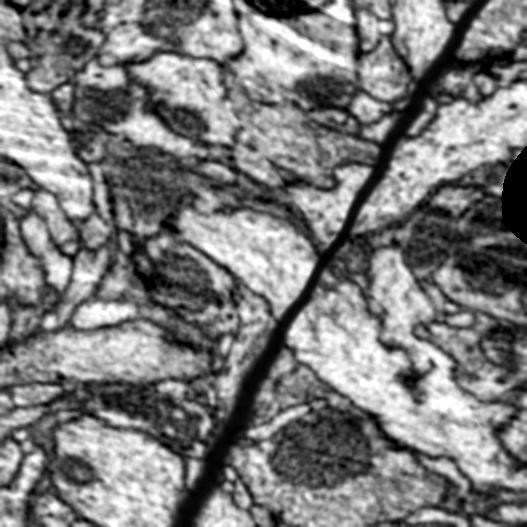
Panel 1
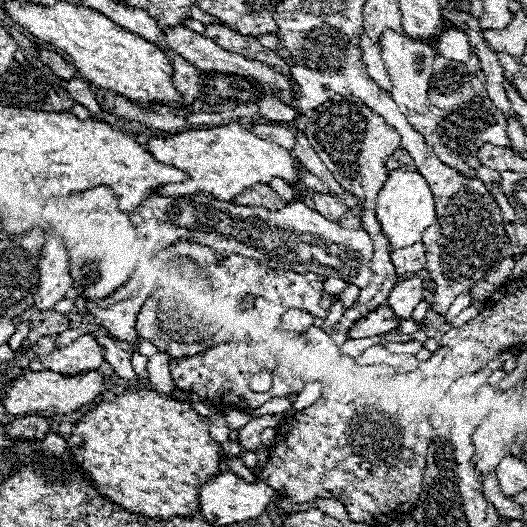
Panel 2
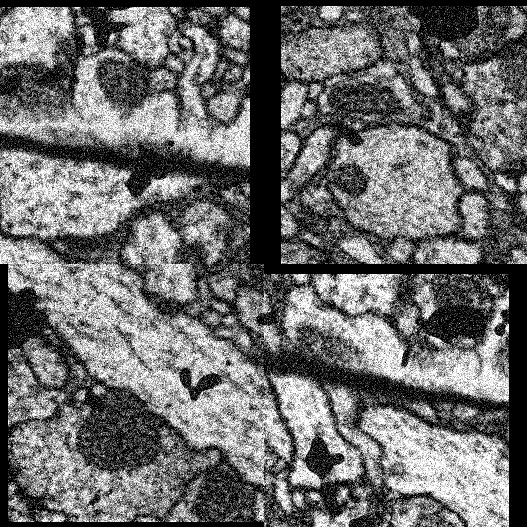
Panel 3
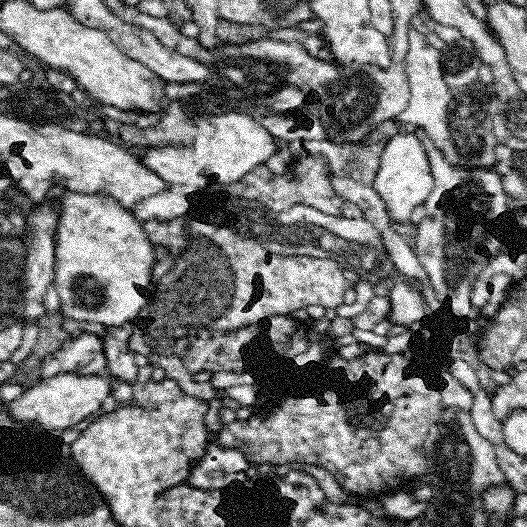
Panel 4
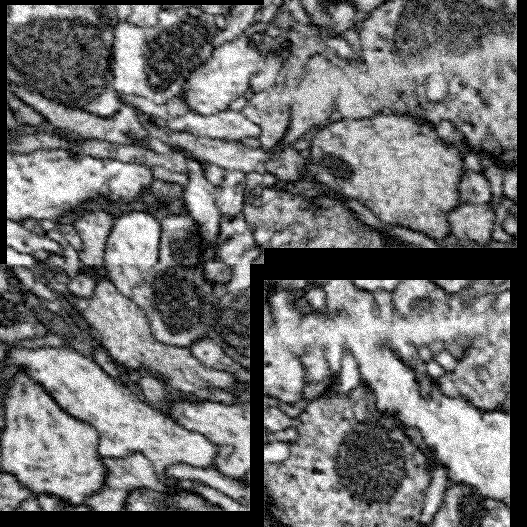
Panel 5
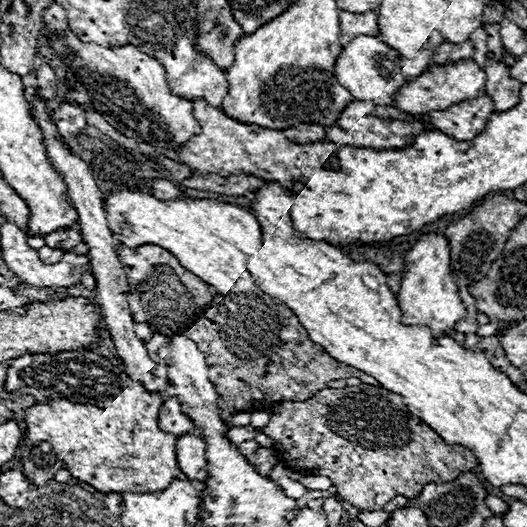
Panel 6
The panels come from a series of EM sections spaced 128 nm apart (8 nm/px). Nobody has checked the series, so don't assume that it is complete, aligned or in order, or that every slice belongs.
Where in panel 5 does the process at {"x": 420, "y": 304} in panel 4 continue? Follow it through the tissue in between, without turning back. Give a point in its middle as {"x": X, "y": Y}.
{"x": 419, "y": 298}

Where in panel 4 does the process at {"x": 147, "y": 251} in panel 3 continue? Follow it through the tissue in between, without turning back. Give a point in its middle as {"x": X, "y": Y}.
{"x": 403, "y": 174}

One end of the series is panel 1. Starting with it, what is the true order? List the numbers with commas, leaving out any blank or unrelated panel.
1, 6, 3, 5, 2, 4

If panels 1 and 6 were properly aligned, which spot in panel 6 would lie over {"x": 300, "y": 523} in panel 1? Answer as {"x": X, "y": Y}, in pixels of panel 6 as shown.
{"x": 347, "y": 480}

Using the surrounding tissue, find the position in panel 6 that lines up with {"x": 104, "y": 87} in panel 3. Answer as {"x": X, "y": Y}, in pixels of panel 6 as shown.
{"x": 383, "y": 72}

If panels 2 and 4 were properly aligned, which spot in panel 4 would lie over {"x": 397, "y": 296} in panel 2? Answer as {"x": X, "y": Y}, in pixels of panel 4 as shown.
{"x": 405, "y": 286}

